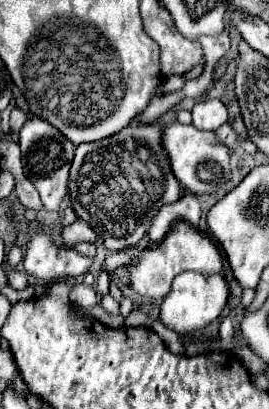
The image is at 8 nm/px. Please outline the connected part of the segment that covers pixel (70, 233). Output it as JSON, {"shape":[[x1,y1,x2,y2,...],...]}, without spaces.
{"shape":[[77,219,73,225,65,227,63,229,63,237,65,237,65,241,69,245,83,243,83,241,97,241,97,233,91,227,87,227,87,223,81,221,81,219]]}

